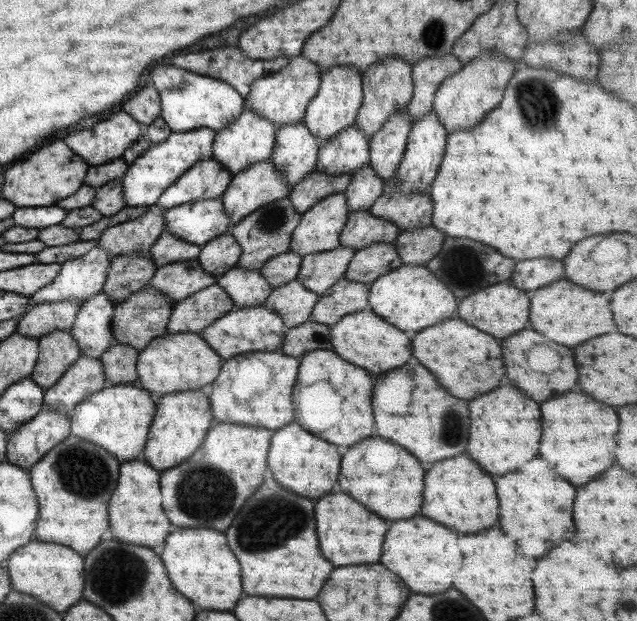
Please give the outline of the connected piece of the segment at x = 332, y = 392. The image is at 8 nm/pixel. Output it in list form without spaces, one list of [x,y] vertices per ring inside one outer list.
[[[325,349],[310,350],[299,358],[298,375],[292,388],[293,421],[300,427],[341,451],[368,437],[372,431],[370,411],[372,377]]]

